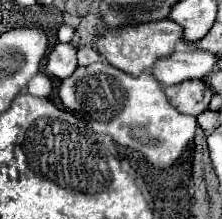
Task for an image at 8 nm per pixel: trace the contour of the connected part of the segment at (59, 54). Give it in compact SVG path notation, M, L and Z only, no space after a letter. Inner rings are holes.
M57 43L47 59L47 73L57 79L69 77L77 69L77 49L71 43Z

